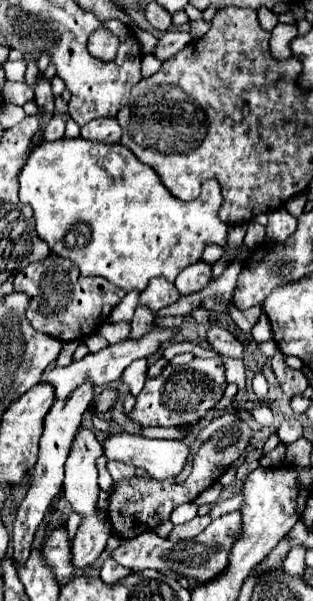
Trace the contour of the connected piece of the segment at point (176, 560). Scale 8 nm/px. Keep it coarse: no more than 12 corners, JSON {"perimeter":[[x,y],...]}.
{"perimeter":[[239,512],[179,542],[145,532],[113,552],[133,572],[153,568],[207,582],[225,568]]}

